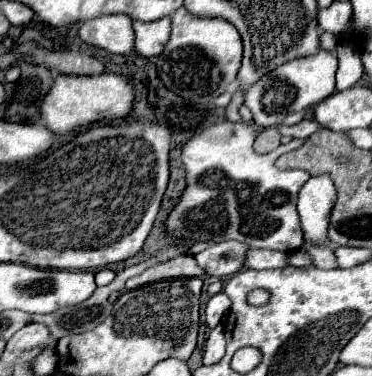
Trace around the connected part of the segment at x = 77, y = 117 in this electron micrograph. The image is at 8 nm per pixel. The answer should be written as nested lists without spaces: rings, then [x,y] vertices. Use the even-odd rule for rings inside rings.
[[[113,73],[55,75],[53,85],[39,107],[39,113],[41,113],[43,125],[49,131],[61,135],[95,121],[120,120],[131,111],[131,103],[133,103],[133,87],[121,75],[113,75]]]

